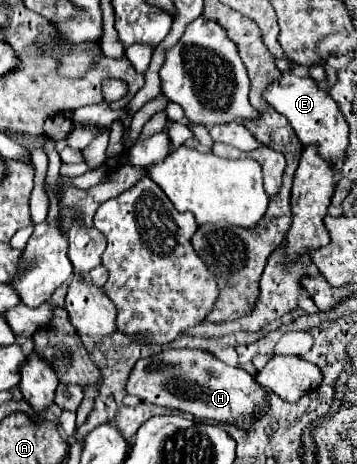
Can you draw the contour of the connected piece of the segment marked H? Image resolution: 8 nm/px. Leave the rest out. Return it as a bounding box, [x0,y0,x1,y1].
[125,349,271,431]

